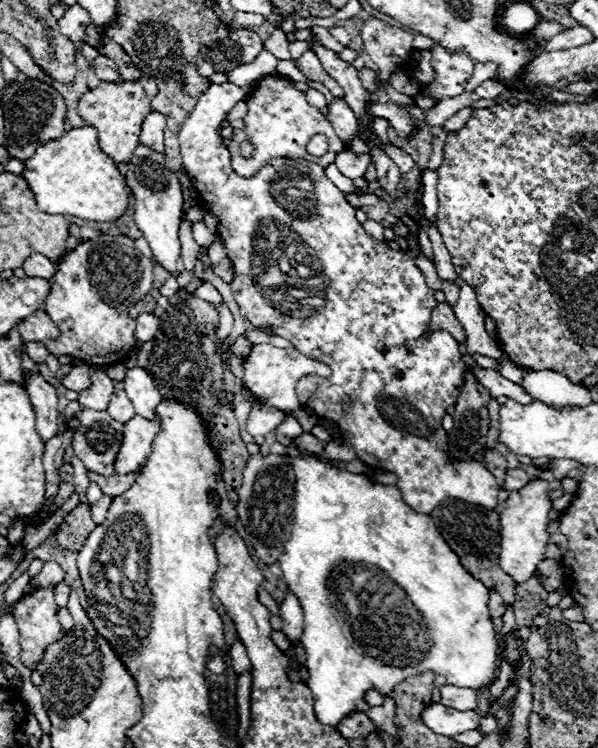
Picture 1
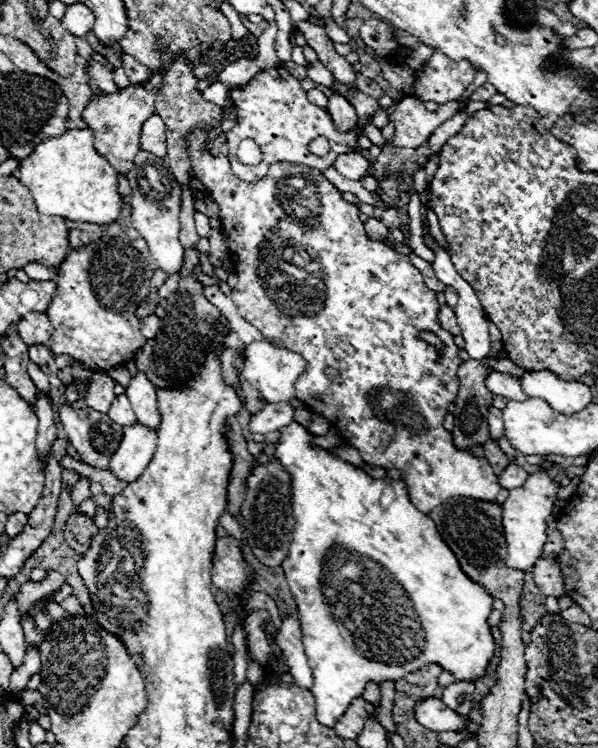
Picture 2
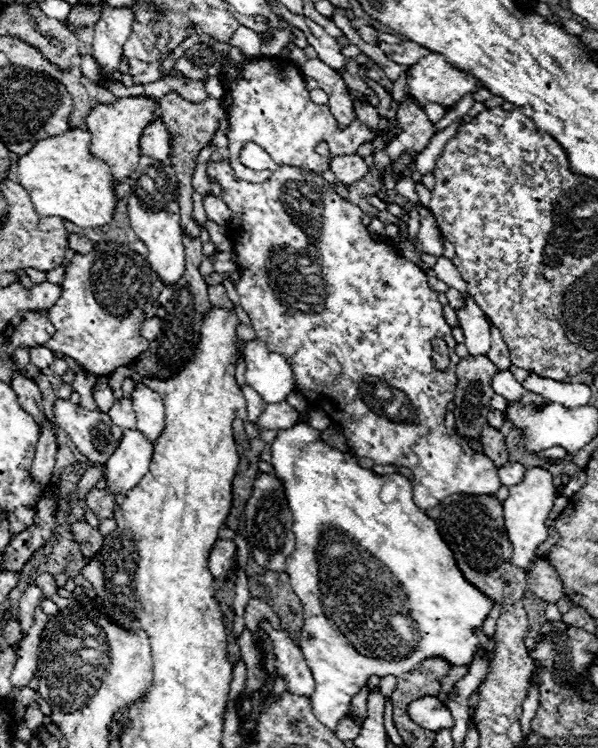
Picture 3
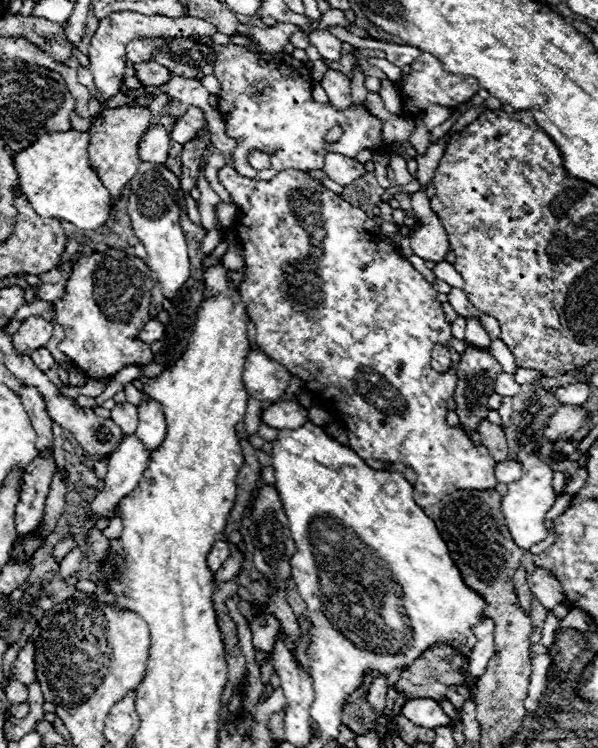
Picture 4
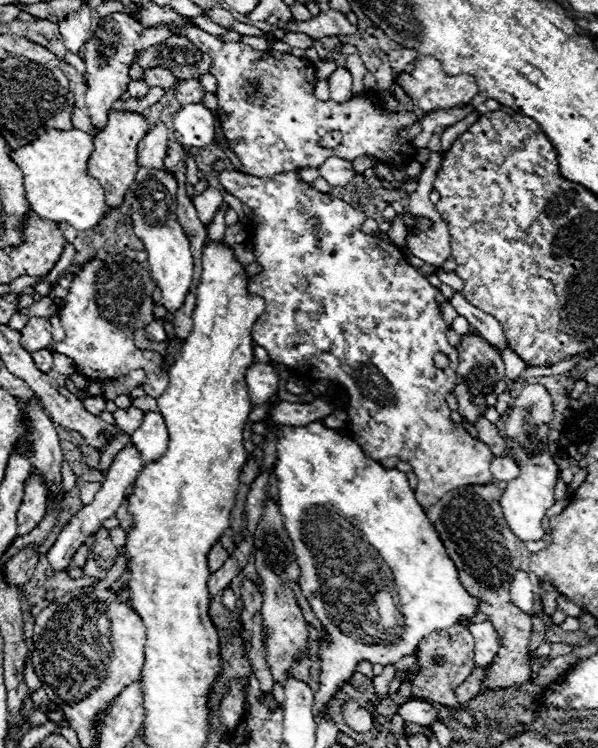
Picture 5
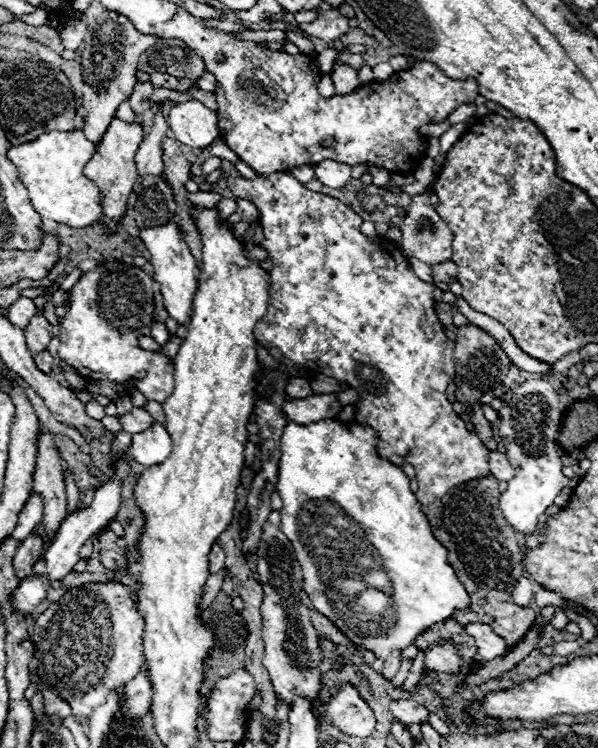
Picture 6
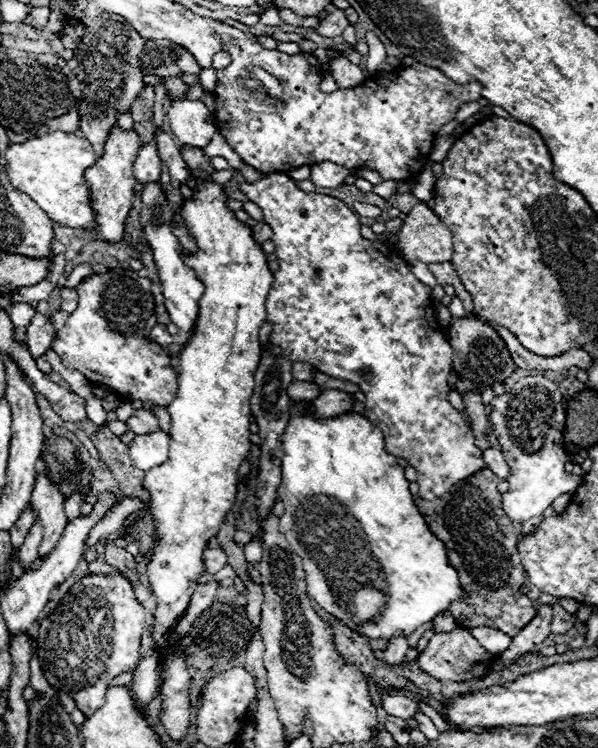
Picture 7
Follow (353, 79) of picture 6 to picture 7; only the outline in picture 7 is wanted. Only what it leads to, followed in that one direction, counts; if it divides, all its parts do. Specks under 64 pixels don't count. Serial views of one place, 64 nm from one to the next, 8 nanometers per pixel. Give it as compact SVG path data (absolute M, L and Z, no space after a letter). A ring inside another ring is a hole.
M336 56L336 58L332 60L332 64L330 64L330 74L332 74L332 78L336 80L336 84L338 84L340 90L354 88L354 86L358 86L358 84L364 82L364 76L362 76L360 66L348 62L348 60L342 58L342 56Z

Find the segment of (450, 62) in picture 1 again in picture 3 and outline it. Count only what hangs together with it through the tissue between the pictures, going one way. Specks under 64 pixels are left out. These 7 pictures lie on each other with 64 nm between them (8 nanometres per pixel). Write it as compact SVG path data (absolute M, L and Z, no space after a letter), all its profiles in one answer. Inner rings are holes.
M436 52L424 56L408 72L408 92L422 106L428 102L454 106L464 94L472 94L476 88L472 74L450 66L446 58Z

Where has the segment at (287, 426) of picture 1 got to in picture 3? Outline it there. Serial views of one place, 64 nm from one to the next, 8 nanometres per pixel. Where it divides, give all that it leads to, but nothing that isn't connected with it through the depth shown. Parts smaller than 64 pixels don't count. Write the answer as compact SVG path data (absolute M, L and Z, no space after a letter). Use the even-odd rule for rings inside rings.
M306 422L294 424L292 428L278 432L276 440L272 442L272 466L284 482L288 506L290 506L292 516L294 516L292 532L294 532L296 544L294 544L294 554L290 554L290 558L286 560L286 574L290 578L292 590L296 592L296 596L300 598L302 608L304 608L304 626L300 632L300 646L302 646L306 662L312 670L314 682L316 682L316 690L312 694L313 714L328 730L336 732L336 724L342 716L346 716L350 700L364 688L364 684L368 682L370 676L380 676L380 678L382 676L396 676L398 678L400 674L410 672L422 660L434 658L434 656L444 658L450 666L470 666L474 660L474 654L480 648L488 650L490 640L480 628L482 628L484 618L492 610L494 602L490 598L486 598L476 586L470 586L466 582L464 574L458 570L458 566L454 562L452 550L442 540L436 524L412 502L412 486L404 476L400 476L400 474L376 476L374 472L360 468L350 454L344 454L344 452L324 444L320 440L320 432L310 428Z

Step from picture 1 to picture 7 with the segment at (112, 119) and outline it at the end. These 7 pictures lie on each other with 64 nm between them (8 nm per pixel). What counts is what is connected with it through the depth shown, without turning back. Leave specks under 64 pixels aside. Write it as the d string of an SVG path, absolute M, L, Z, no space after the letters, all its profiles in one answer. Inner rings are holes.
M116 124L114 130L108 134L104 154L84 174L86 180L90 182L90 200L96 210L96 234L100 240L118 242L124 234L124 222L126 222L130 206L132 206L134 184L136 184L132 168L134 168L134 158L136 158L136 152L140 150L140 146L142 146L142 142L134 128L124 130Z

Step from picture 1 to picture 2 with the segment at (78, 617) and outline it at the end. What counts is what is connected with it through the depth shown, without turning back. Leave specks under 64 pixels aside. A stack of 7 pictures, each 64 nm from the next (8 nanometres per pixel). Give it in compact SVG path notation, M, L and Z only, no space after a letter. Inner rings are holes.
M72 595L71 599L69 597L64 599L59 605L72 616L84 613L84 609L78 600L78 597L75 595Z

